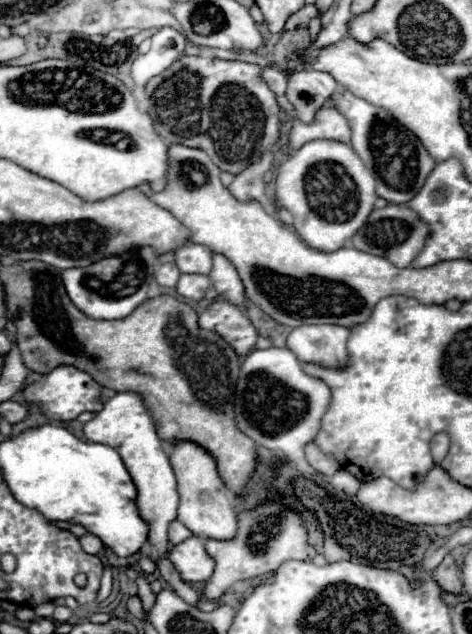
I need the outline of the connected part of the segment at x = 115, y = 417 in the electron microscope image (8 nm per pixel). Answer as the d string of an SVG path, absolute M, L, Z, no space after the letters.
M119 392L119 394L111 396L103 404L103 410L95 412L95 416L83 426L83 432L89 442L107 444L111 448L117 448L117 452L121 454L121 460L137 488L135 502L137 502L137 510L141 512L141 520L145 520L145 524L149 524L149 540L147 540L149 548L143 548L143 552L157 558L157 570L161 572L163 580L167 580L167 584L177 592L177 596L181 596L187 604L195 606L197 590L193 590L187 582L181 580L181 576L177 574L177 570L173 568L173 564L167 558L167 552L169 552L167 526L177 516L179 496L177 496L177 484L175 484L175 474L173 474L169 456L163 450L163 444L157 436L155 420L153 420L149 408L145 406L143 396L137 392Z

